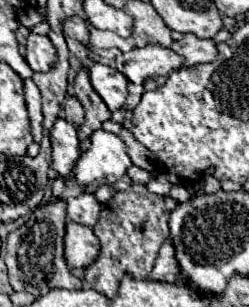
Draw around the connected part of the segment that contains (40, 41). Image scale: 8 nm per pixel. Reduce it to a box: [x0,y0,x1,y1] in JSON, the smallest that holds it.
[26,32,56,72]

